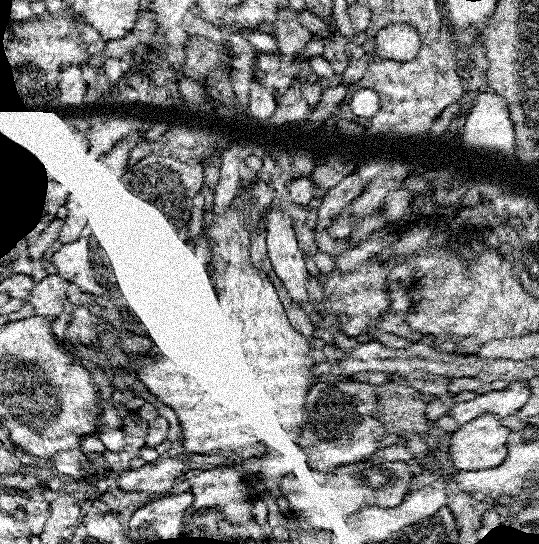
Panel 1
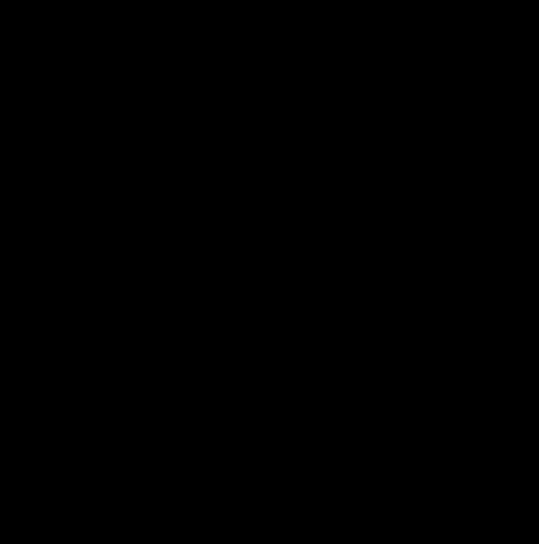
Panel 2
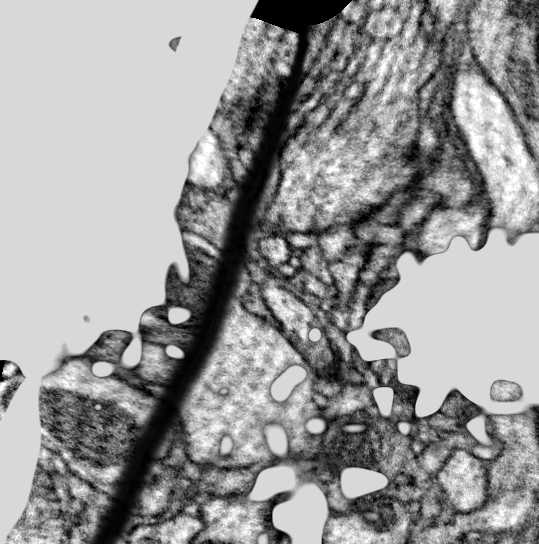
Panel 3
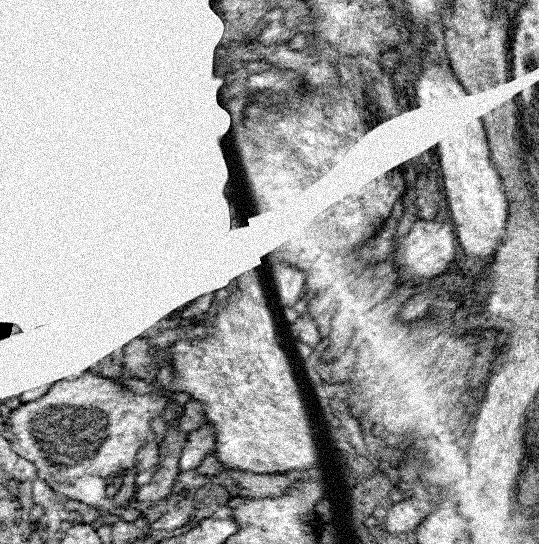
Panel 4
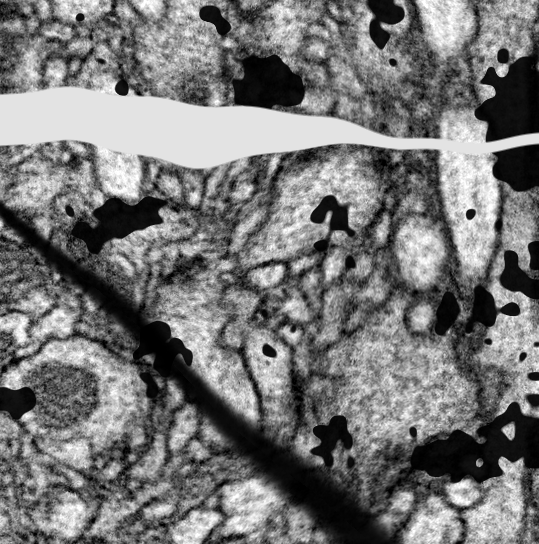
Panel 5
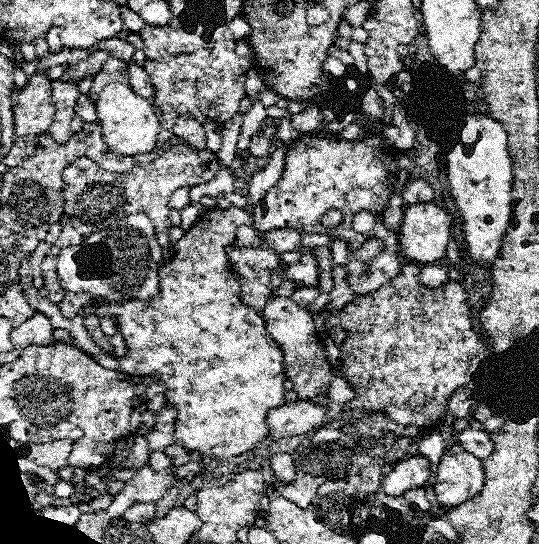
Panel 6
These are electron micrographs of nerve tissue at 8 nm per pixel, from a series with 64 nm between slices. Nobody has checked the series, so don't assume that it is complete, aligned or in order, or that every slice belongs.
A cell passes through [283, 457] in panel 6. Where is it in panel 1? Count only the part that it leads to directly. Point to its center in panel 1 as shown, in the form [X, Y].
[276, 464]

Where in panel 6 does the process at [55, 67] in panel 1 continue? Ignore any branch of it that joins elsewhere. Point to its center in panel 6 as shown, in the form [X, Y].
[34, 113]

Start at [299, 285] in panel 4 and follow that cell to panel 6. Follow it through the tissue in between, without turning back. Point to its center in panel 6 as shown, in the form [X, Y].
[281, 240]

